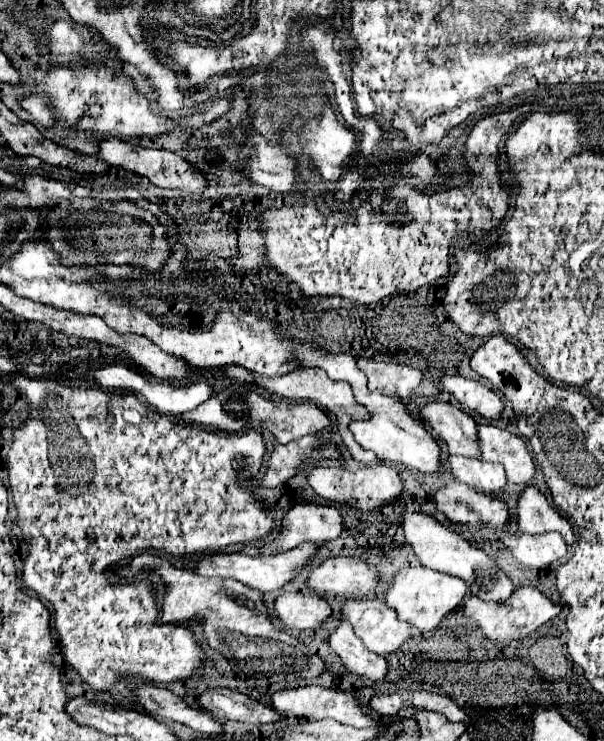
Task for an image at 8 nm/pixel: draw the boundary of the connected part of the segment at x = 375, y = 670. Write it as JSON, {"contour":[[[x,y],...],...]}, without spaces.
{"contour":[[[341,621],[329,635],[331,649],[343,659],[345,667],[353,675],[361,675],[373,681],[383,681],[387,675],[387,659],[365,649],[363,641],[355,635],[349,621]]]}

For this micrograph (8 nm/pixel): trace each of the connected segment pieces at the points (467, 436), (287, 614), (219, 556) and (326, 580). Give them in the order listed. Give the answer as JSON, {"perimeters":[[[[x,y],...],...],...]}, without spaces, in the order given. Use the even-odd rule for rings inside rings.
{"perimeters":[[[[429,403],[421,409],[421,419],[431,423],[435,435],[447,443],[451,455],[481,459],[477,423],[471,415],[451,403]]],[[[283,593],[275,599],[275,611],[289,629],[317,629],[333,613],[329,603],[315,593]]],[[[307,541],[291,551],[285,551],[279,555],[265,555],[265,557],[251,557],[245,553],[215,553],[215,555],[207,555],[205,559],[199,561],[197,573],[205,575],[205,577],[231,577],[231,579],[237,579],[237,581],[253,587],[253,589],[259,589],[261,593],[267,593],[267,591],[277,591],[285,583],[293,581],[295,573],[299,573],[303,569],[303,565],[311,557],[315,557],[317,549],[319,549],[317,543]]],[[[329,557],[311,571],[307,587],[315,593],[331,593],[343,597],[365,597],[375,591],[379,571],[355,557]]]]}

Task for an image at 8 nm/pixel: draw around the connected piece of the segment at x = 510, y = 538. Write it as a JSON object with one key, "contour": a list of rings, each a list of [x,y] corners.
{"contour":[[[503,533],[501,541],[511,549],[513,557],[525,567],[547,569],[555,561],[567,557],[569,547],[565,545],[559,533],[543,533],[543,535],[525,535],[525,533]]]}

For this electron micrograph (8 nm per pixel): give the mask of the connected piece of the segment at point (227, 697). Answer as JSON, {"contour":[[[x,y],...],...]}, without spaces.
{"contour":[[[209,689],[207,693],[201,695],[199,703],[221,723],[243,721],[253,725],[267,725],[283,719],[275,709],[229,689]]]}

